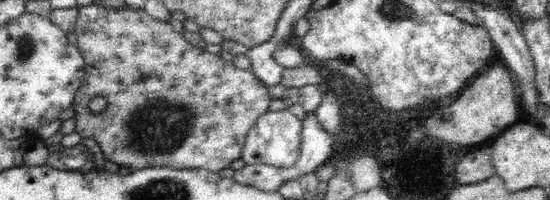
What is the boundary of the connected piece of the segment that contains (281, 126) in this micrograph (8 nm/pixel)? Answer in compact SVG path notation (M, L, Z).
M288 109L280 111L268 110L261 115L249 129L245 137L241 158L245 165L274 165L274 167L292 167L300 155L302 121L294 116Z

